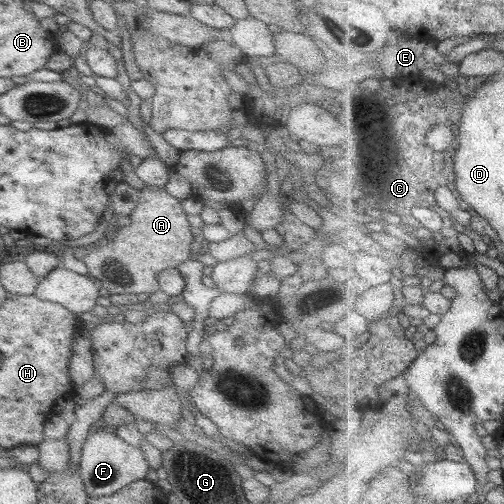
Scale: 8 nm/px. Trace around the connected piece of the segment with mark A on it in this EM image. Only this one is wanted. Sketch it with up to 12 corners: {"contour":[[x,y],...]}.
{"contour":[[138,192],[129,225],[88,246],[86,274],[112,295],[159,288],[192,255],[181,202]]}

